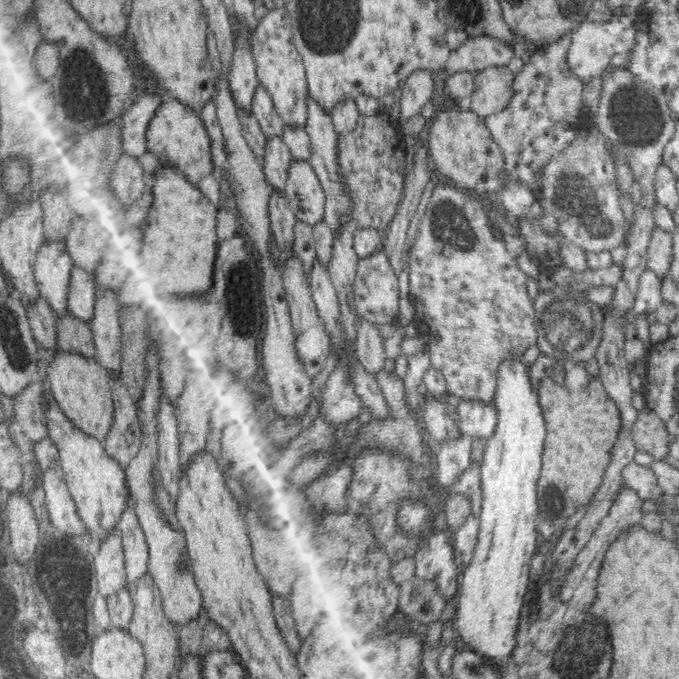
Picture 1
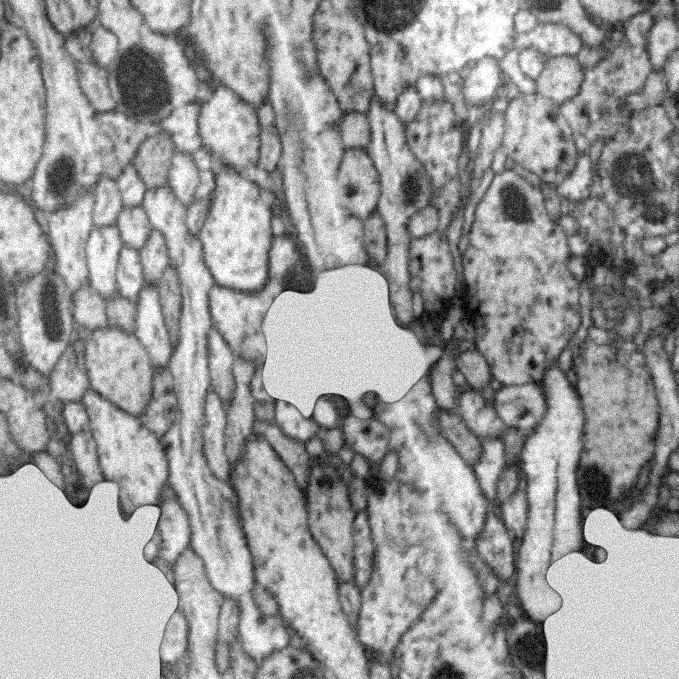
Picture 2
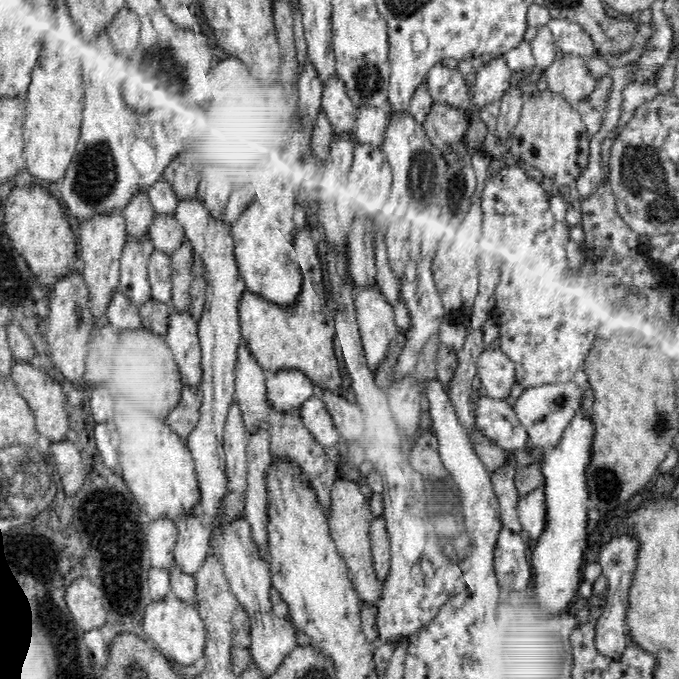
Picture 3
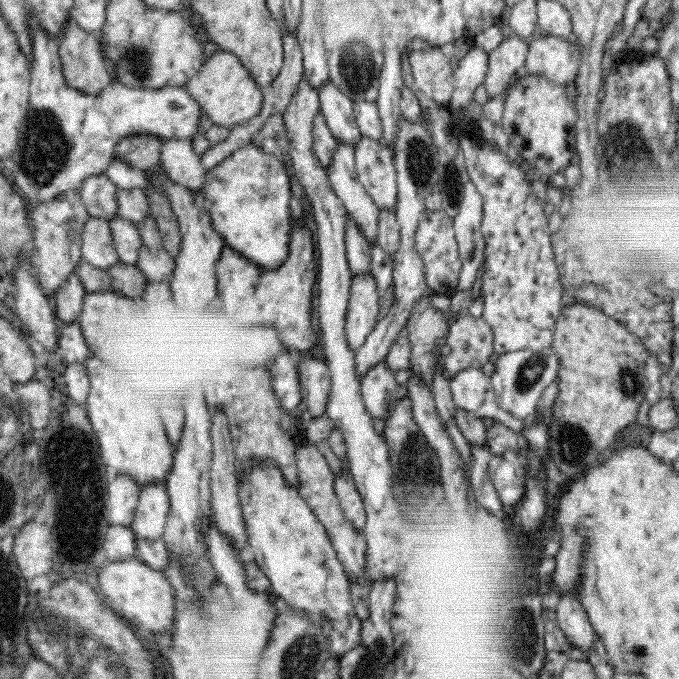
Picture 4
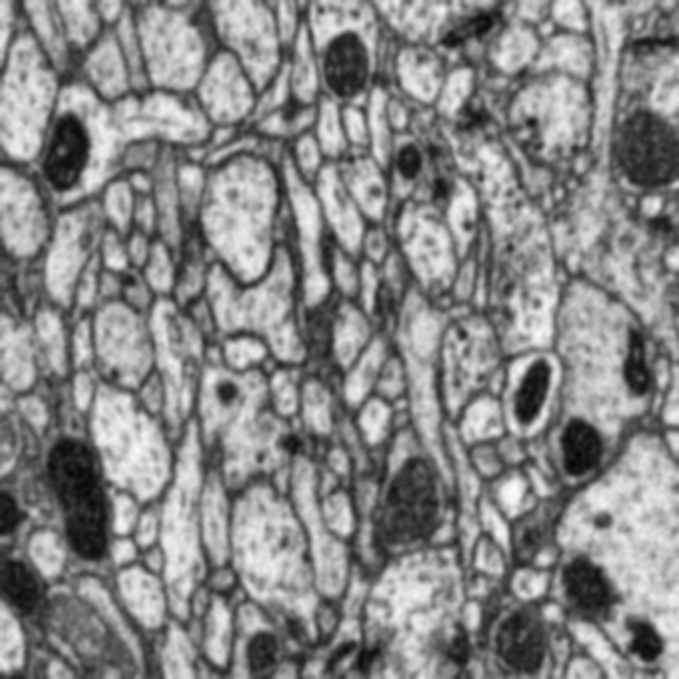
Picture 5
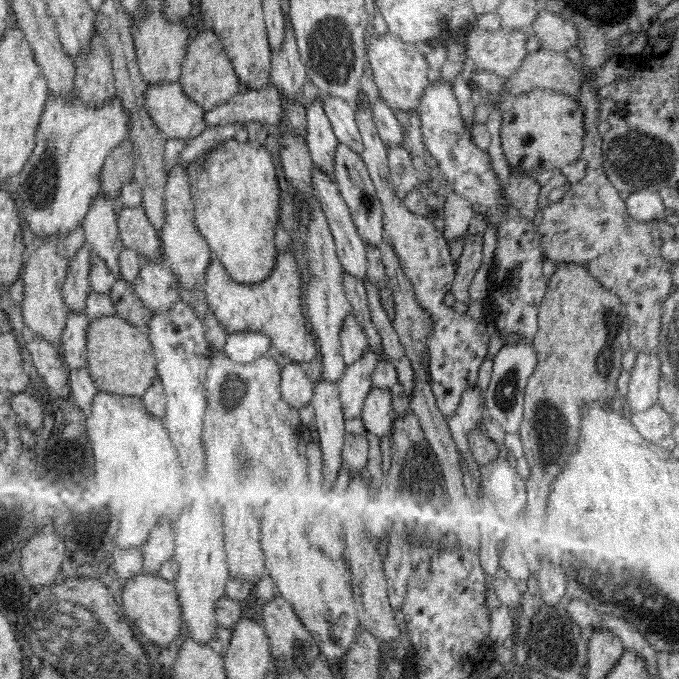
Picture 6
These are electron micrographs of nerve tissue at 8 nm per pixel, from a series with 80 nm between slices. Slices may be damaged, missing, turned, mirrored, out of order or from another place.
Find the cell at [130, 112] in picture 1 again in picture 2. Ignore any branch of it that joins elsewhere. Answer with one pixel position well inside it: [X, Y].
[81, 144]

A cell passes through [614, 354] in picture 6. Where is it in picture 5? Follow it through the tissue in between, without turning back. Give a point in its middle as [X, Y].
[607, 354]

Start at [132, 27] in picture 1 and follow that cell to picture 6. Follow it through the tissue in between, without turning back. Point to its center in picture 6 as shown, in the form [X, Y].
[230, 0]

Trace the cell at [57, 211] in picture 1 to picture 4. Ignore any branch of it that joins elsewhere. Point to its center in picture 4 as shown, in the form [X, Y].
[97, 191]

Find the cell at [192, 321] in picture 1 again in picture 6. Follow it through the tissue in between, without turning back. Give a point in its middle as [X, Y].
[274, 306]

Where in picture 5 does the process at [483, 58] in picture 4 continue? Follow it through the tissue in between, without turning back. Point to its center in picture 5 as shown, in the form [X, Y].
[523, 291]

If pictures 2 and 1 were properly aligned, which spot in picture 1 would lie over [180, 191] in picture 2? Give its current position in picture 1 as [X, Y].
[121, 206]

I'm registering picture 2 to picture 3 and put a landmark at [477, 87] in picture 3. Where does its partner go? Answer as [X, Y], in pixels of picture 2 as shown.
[465, 96]

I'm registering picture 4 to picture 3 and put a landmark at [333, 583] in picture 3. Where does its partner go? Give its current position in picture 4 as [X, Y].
[311, 548]

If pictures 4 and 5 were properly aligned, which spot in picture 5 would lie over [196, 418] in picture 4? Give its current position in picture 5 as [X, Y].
[193, 422]

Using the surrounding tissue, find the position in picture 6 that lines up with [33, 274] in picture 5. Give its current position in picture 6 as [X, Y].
[13, 291]

